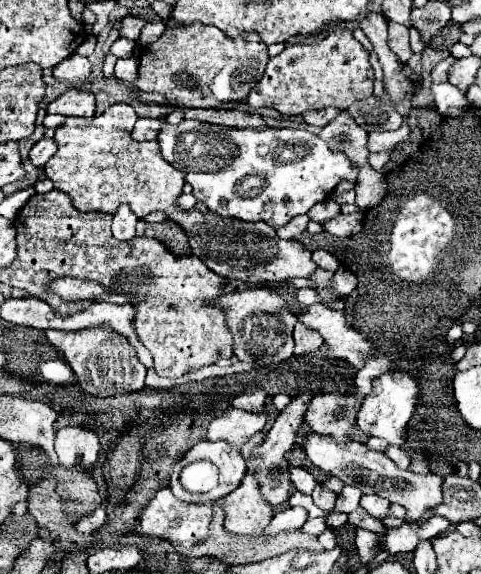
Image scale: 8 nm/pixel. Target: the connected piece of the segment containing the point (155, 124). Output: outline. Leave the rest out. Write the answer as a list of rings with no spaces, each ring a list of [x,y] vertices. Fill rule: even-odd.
[[[139,118],[133,128],[135,140],[155,140],[157,132],[161,130],[163,120],[161,118]]]

